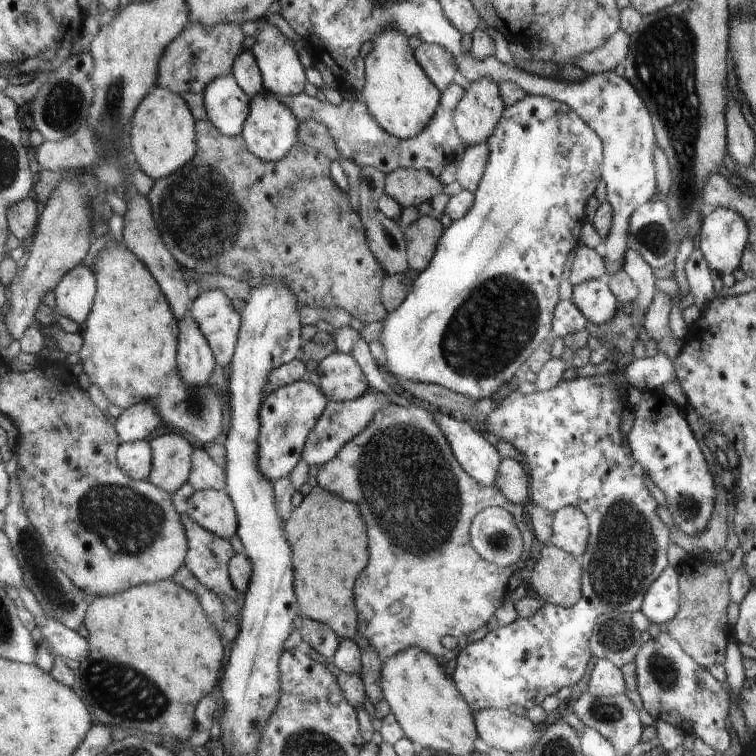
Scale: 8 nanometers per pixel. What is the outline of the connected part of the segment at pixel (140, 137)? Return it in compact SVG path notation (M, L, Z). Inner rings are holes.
M153 88L141 102L133 120L131 142L140 168L160 180L188 166L198 156L197 120L181 94L167 88Z

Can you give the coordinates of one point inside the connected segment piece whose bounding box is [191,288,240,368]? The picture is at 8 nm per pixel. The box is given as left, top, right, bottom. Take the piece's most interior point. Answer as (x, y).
(219, 321)

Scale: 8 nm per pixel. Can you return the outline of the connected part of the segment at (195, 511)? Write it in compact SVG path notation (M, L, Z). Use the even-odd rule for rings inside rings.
M225 490L196 491L189 500L187 513L198 524L226 540L232 540L239 529L236 507Z

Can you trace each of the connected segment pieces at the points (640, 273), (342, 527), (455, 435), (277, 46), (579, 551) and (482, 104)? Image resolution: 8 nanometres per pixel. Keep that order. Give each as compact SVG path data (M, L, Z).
M628 248L625 251L623 269L638 288L638 296L632 305L636 306L642 314L646 314L646 310L652 304L653 296L656 293L656 285L654 284L656 278L652 272L653 267L642 258L638 251Z
M319 488L314 494L303 496L301 503L293 507L286 519L286 535L291 546L294 546L294 566L298 566L297 598L303 617L326 624L334 630L339 639L356 638L356 606L354 602L354 580L368 564L368 546L366 546L366 530L364 522L354 504L348 504L330 492Z
M442 410L434 412L434 418L445 431L453 453L466 474L484 486L493 486L501 466L495 441L473 430L466 421L458 421Z
M267 21L258 24L258 34L256 34L256 42L251 47L253 54L257 56L261 74L265 76L266 91L272 95L281 97L293 97L304 90L306 86L306 75L304 68L300 64L300 60L296 58L298 52L292 46L292 39L285 36L278 28L274 28L272 24Z
M565 507L553 513L551 544L561 547L580 560L589 544L588 516L576 507Z
M482 78L465 88L466 98L461 98L462 106L458 114L453 114L453 122L458 122L458 134L462 134L464 145L477 145L487 142L492 136L500 116L502 98L492 80Z

